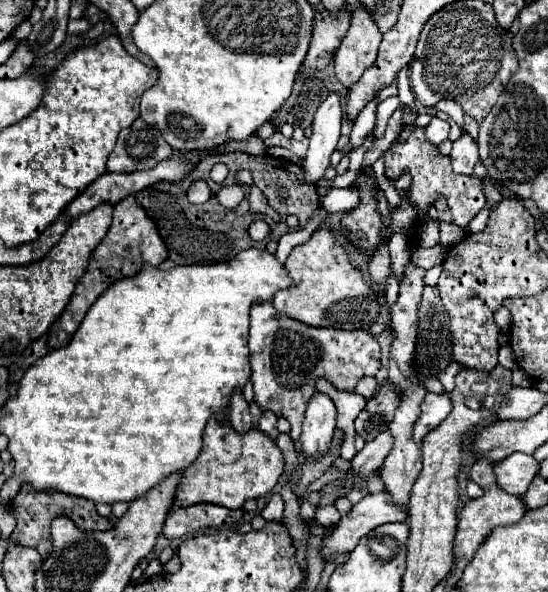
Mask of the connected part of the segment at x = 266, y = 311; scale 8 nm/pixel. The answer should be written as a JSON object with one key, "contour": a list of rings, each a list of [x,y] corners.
{"contour":[[[254,304],[250,312],[250,364],[252,364],[252,384],[254,384],[254,402],[262,410],[270,410],[276,416],[284,416],[292,426],[292,440],[300,436],[300,426],[304,420],[306,406],[316,394],[316,380],[326,378],[340,392],[354,392],[356,384],[364,376],[376,376],[380,370],[380,344],[366,330],[338,330],[338,328],[310,328],[294,318],[278,318],[278,312],[272,304]]]}

